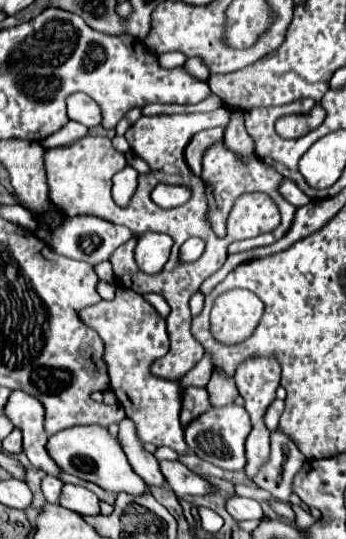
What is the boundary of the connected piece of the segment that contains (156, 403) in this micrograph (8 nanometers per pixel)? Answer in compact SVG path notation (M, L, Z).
M119 287L119 293L113 301L99 301L91 307L85 307L79 317L105 341L105 361L109 365L111 391L125 409L127 417L137 425L139 439L157 447L173 447L179 455L183 455L187 451L183 427L179 423L183 387L179 381L155 377L149 371L151 363L169 351L165 319L143 299L143 295L129 291L127 287Z

